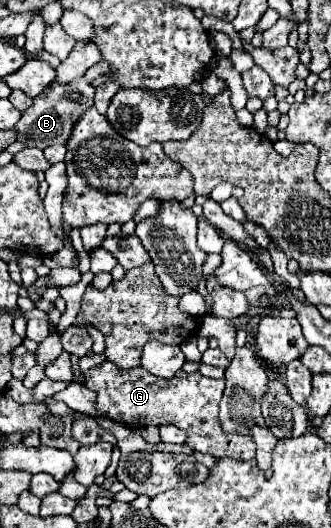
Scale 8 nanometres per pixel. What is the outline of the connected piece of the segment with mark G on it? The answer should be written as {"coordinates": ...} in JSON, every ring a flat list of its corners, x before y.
{"coordinates":[[106,361,100,367,88,369,86,387,98,393,98,405,104,413,124,425,160,427,162,423,176,425,188,433,188,445,194,451,210,453,214,457,232,457,236,461,254,459,256,445,250,435,224,433,218,419,218,405,224,393,224,379,210,379,196,373,178,373,174,379,160,379,146,373,142,367,122,371,114,363]]}

